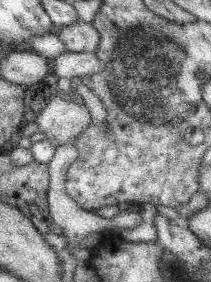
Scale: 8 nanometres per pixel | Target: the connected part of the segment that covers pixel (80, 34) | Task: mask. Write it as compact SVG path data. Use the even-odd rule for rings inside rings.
M81 19L72 25L58 27L57 31L70 52L94 52L100 42L100 35L95 27Z

